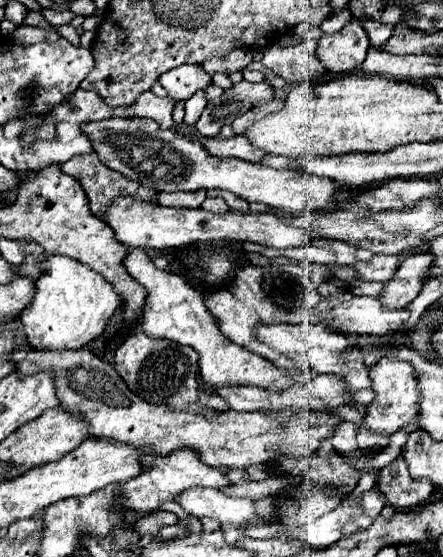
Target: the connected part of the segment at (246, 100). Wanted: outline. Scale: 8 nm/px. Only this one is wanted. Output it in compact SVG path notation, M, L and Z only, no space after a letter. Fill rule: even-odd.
M241 80L229 90L225 90L223 96L211 100L195 126L201 132L201 136L217 136L223 124L231 124L239 114L247 112L257 102L271 98L273 88L267 82L251 84L247 80Z

